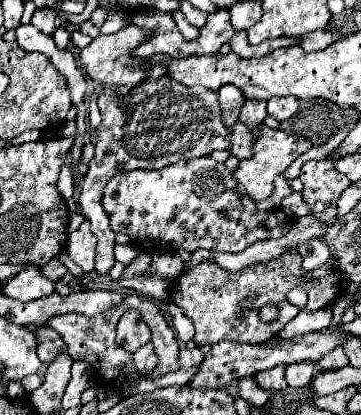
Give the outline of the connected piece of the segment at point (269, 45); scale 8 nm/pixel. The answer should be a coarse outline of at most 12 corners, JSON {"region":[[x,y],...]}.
{"region":[[237,31],[229,45],[243,59],[263,57],[279,47],[293,47],[301,37],[279,37],[249,45],[247,31]]}

